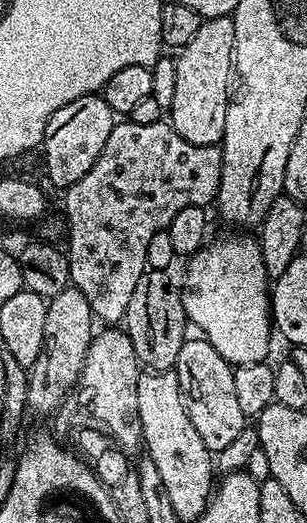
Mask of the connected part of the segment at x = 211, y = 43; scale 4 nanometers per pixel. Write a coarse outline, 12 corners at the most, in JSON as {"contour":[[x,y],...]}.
{"contour":[[204,19],[178,49],[169,123],[222,141],[235,21]]}

